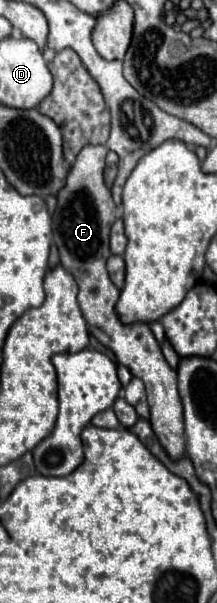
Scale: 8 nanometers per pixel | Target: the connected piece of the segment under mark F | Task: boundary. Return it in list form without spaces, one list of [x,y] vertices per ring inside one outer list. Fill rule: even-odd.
[[[85,145],[85,149],[81,149],[81,153],[77,155],[75,163],[69,169],[67,175],[67,183],[61,189],[61,193],[57,193],[57,209],[53,213],[53,241],[59,249],[61,255],[61,265],[65,271],[69,271],[77,285],[79,285],[79,307],[83,311],[83,317],[87,321],[87,329],[89,333],[103,343],[105,347],[109,347],[117,361],[121,365],[125,365],[133,377],[141,379],[145,383],[147,389],[147,401],[149,401],[149,409],[151,409],[151,427],[155,431],[155,435],[159,437],[163,449],[171,455],[171,459],[181,459],[185,455],[185,433],[183,433],[183,405],[177,393],[177,371],[171,369],[161,353],[161,347],[157,343],[157,339],[153,337],[153,331],[147,323],[123,323],[115,311],[115,303],[119,299],[119,289],[113,285],[113,281],[109,279],[107,273],[107,259],[111,255],[109,251],[109,229],[115,221],[115,203],[111,199],[111,191],[107,189],[105,181],[103,181],[103,169],[105,169],[105,157],[107,157],[107,149],[103,145]]]

